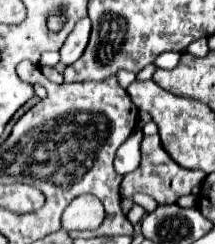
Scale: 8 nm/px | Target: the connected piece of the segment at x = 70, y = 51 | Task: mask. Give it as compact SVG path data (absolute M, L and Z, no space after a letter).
M89 18L79 20L77 26L75 26L75 30L67 36L63 48L59 50L63 64L69 66L69 64L73 64L83 54L87 42L89 42L89 32L91 32L91 20Z

